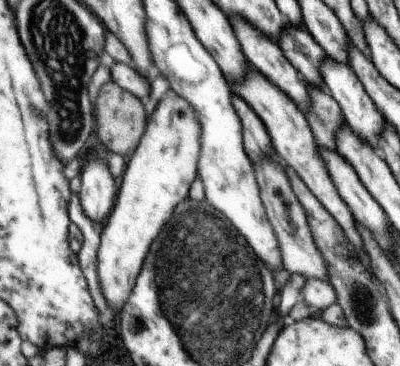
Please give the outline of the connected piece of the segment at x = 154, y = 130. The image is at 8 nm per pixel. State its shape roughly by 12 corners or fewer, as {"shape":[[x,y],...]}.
{"shape":[[167,91],[125,159],[96,252],[122,310],[153,238],[187,198],[201,127]]}

